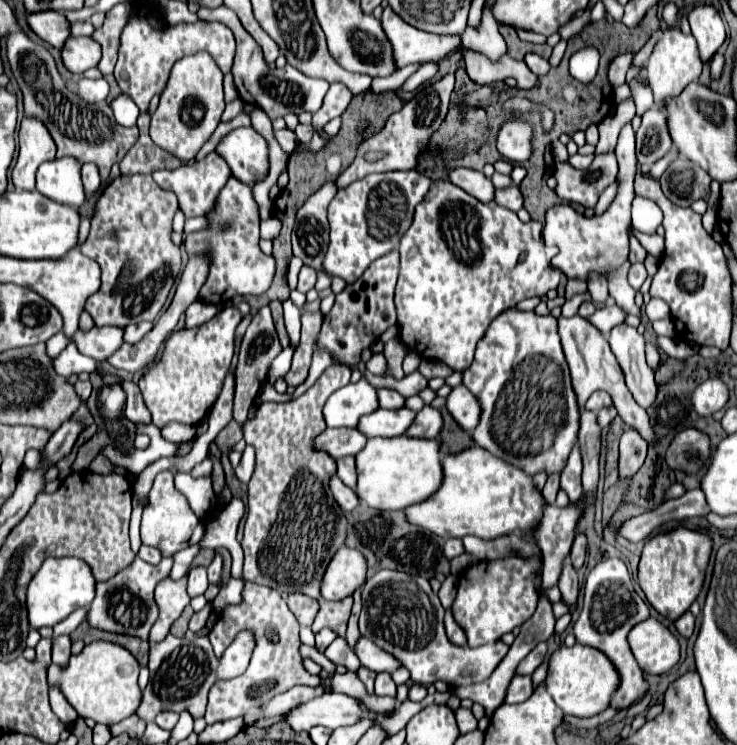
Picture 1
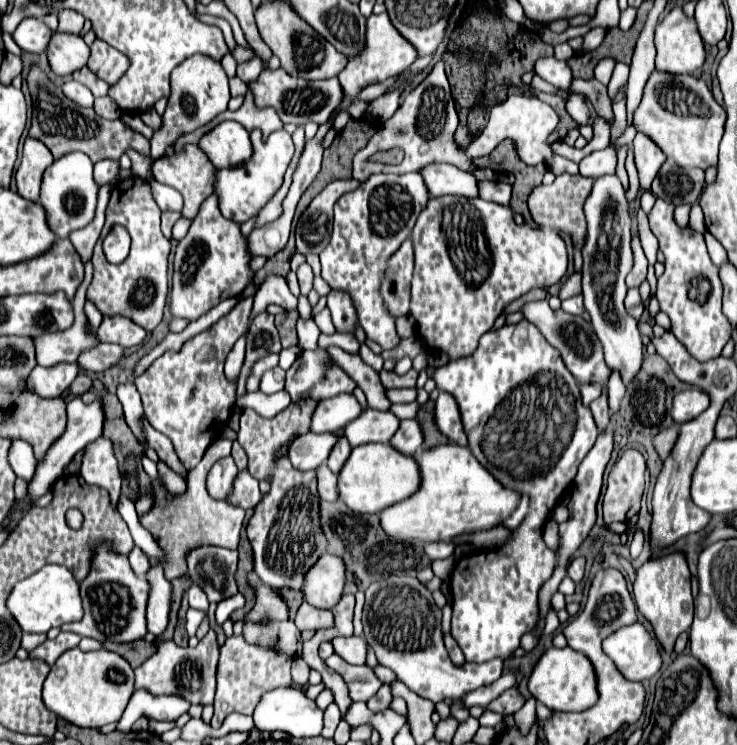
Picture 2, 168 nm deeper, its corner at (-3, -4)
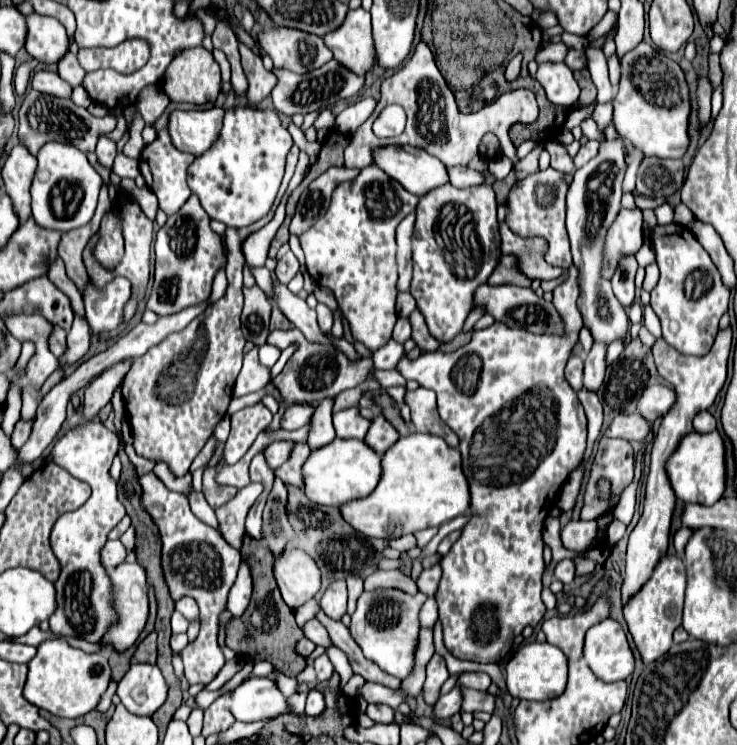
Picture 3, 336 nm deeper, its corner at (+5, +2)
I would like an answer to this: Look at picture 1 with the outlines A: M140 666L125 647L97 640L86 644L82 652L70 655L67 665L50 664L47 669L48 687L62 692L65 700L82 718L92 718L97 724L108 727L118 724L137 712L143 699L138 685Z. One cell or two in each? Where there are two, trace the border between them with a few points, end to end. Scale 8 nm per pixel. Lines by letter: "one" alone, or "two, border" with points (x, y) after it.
A: one

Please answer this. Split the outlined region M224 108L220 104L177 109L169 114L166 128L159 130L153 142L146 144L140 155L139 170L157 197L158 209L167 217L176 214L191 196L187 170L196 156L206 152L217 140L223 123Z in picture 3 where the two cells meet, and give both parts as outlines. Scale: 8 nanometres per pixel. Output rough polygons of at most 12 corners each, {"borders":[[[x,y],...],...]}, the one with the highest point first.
{"borders":[[[220,104],[177,109],[166,129],[195,157],[217,140]],[[166,128],[140,155],[139,170],[158,209],[176,214],[191,196],[194,154]]]}

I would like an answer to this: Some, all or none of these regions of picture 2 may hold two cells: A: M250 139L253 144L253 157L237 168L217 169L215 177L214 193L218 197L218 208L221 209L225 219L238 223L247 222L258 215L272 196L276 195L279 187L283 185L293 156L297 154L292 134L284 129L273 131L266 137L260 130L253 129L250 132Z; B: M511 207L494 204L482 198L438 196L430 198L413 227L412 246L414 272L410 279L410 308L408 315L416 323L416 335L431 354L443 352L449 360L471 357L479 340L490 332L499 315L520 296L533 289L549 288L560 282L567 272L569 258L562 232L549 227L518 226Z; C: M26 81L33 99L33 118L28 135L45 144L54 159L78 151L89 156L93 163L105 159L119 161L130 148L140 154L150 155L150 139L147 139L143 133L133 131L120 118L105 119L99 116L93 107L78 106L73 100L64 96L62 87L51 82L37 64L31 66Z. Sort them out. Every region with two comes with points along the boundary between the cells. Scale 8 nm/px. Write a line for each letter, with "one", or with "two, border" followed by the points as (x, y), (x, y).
A: one
B: one
C: one

